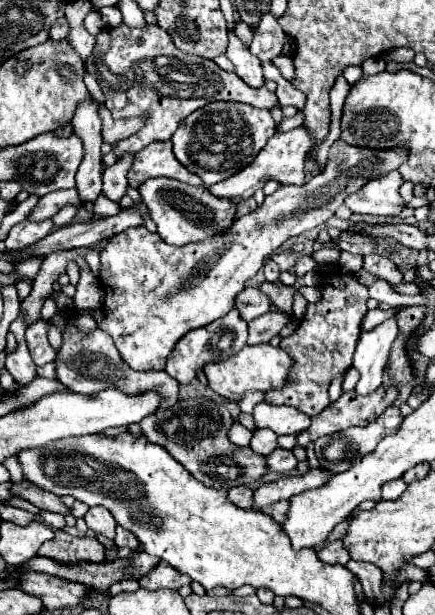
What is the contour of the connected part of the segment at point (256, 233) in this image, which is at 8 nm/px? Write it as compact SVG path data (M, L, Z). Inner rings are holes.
M341 138L331 146L329 162L305 186L281 186L253 212L233 220L225 234L203 242L171 246L145 226L115 234L101 252L99 282L103 288L105 318L101 330L111 334L121 360L133 370L165 370L175 344L193 328L211 324L225 316L245 282L253 278L265 260L285 240L325 224L343 204L345 196L357 192L365 182L397 170L407 150L371 150L349 146Z

